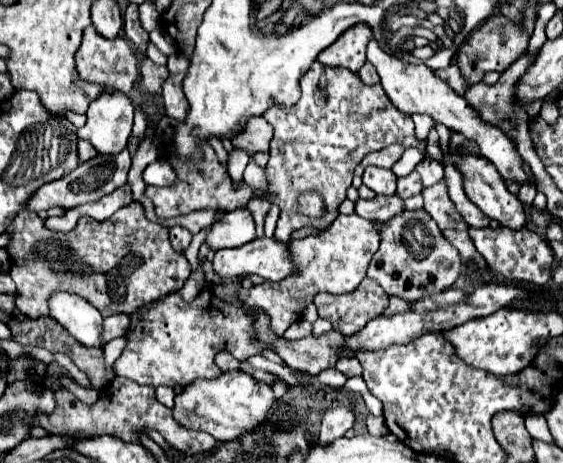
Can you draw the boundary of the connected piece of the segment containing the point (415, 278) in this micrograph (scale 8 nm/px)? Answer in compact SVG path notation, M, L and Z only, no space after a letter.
M404 210L382 224L382 240L378 252L372 256L368 266L368 278L376 280L388 296L402 300L416 300L450 288L462 272L458 250L440 234L436 222L426 210Z

